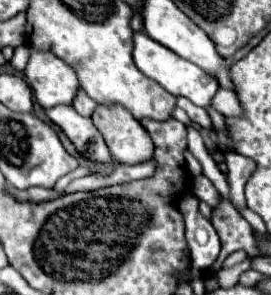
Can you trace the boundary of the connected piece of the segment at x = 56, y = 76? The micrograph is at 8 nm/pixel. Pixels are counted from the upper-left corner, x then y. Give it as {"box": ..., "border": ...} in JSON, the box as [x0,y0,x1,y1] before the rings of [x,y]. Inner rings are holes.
{"box":[26,47,80,107],"border":[[[30,47],[30,61],[26,65],[26,79],[34,91],[36,101],[44,107],[72,105],[80,83],[72,65],[60,61],[56,55],[46,51],[36,51]]]}

